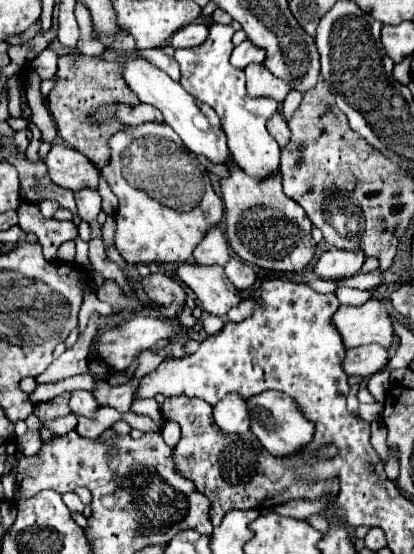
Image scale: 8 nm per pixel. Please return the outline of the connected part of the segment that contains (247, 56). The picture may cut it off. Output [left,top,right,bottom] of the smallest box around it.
[230,39,266,69]

